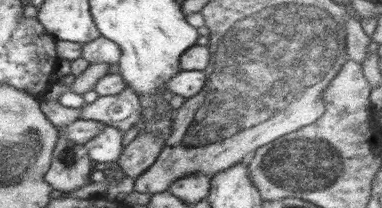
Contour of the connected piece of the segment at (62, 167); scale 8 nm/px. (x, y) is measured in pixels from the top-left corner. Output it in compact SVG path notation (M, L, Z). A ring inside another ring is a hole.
M67 125L59 127L61 130L59 130L58 142L54 147L52 162L47 173L44 175L44 179L55 191L72 192L75 189L81 190L91 182L90 175L94 170L95 161L89 157L84 144L73 143L62 135L62 129L66 127Z

